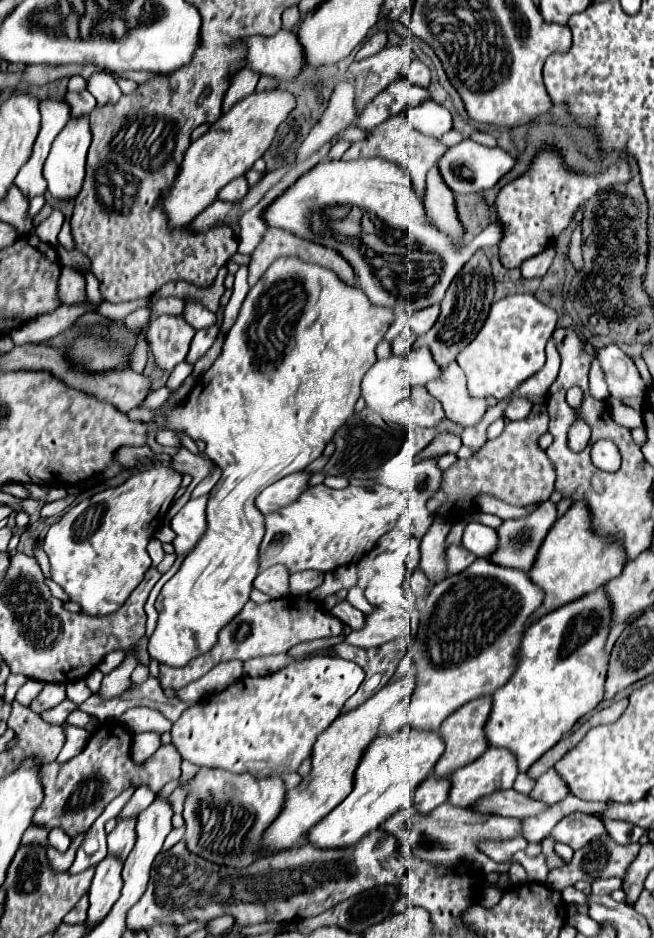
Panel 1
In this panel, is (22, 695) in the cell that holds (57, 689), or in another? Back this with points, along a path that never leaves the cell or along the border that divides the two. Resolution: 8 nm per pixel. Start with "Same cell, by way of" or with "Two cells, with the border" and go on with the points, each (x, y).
Two cells, with the border (30, 708), (30, 705), (33, 703), (33, 700), (35, 700), (35, 698), (37, 698), (37, 696), (39, 696), (39, 694), (43, 691), (45, 683)

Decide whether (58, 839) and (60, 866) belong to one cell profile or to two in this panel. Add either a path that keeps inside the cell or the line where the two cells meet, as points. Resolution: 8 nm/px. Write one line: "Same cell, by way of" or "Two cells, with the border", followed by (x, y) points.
Two cells, with the border (50, 848), (58, 850), (62, 853), (66, 852), (69, 849), (69, 846), (71, 845), (72, 839)

